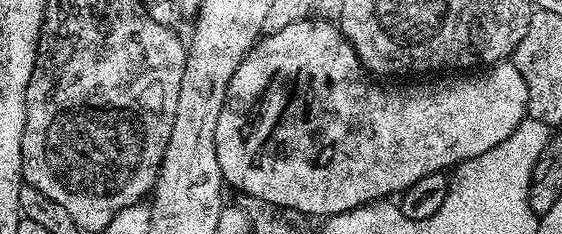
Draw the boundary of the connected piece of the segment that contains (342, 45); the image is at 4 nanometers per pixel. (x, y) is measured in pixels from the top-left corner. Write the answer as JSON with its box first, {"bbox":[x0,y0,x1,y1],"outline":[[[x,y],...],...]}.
{"bbox":[214,17,528,217],"outline":[[[309,17],[291,23],[286,25],[286,29],[278,29],[278,33],[270,33],[257,39],[255,45],[249,49],[248,56],[238,65],[238,69],[234,69],[234,75],[230,77],[226,101],[222,105],[222,113],[218,113],[218,129],[214,129],[214,145],[225,184],[229,188],[233,187],[241,196],[261,198],[273,205],[298,210],[307,217],[346,213],[367,203],[399,196],[410,185],[414,185],[414,181],[419,181],[430,173],[447,172],[470,157],[478,157],[494,149],[494,145],[506,141],[506,137],[510,137],[510,133],[514,133],[517,125],[528,115],[526,81],[522,81],[522,73],[518,73],[518,69],[510,61],[493,63],[479,73],[445,78],[448,79],[445,83],[436,83],[433,87],[422,88],[421,91],[376,91],[369,72],[361,65],[356,50],[348,44],[339,26],[335,22],[327,23],[324,19],[316,18]]]}

